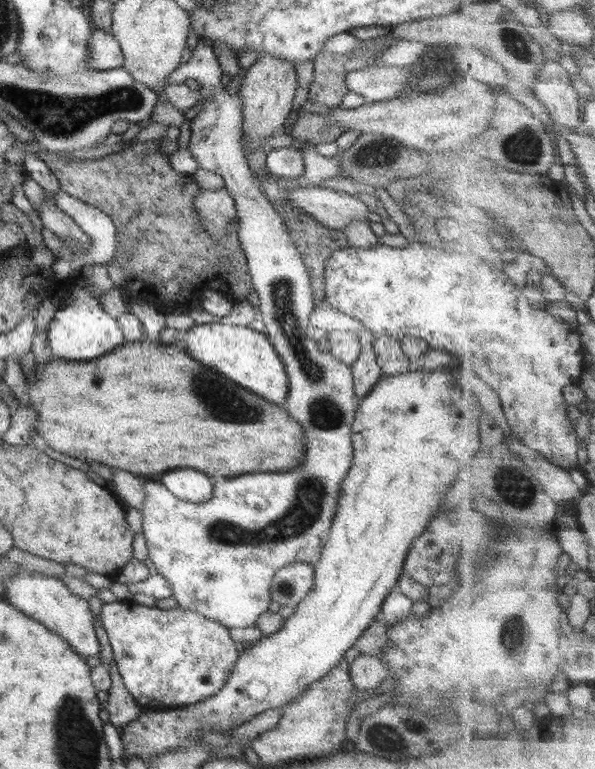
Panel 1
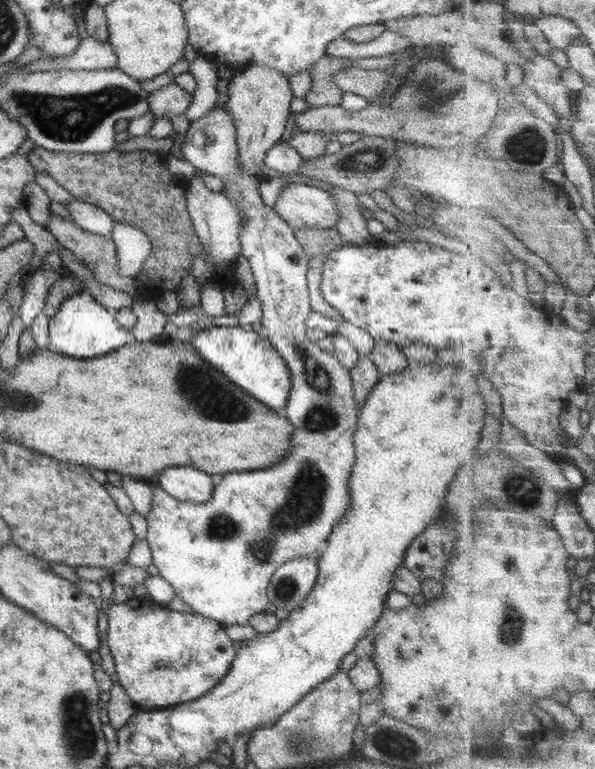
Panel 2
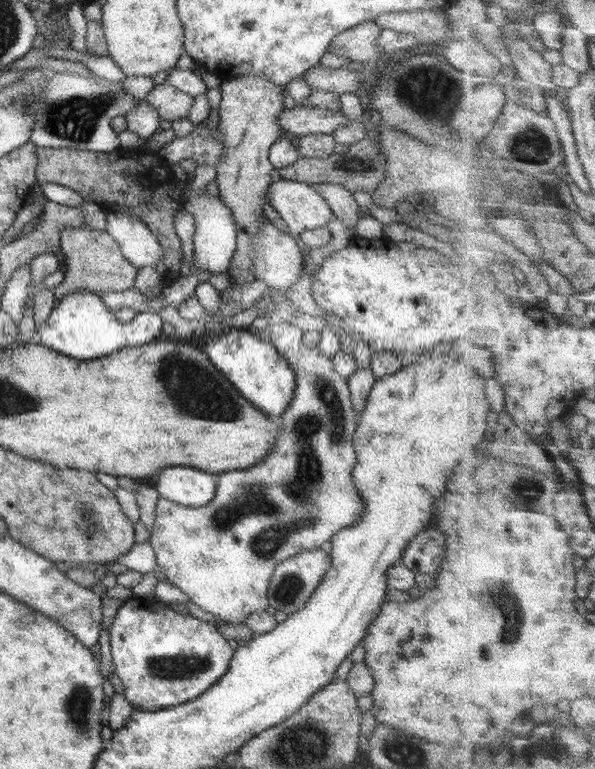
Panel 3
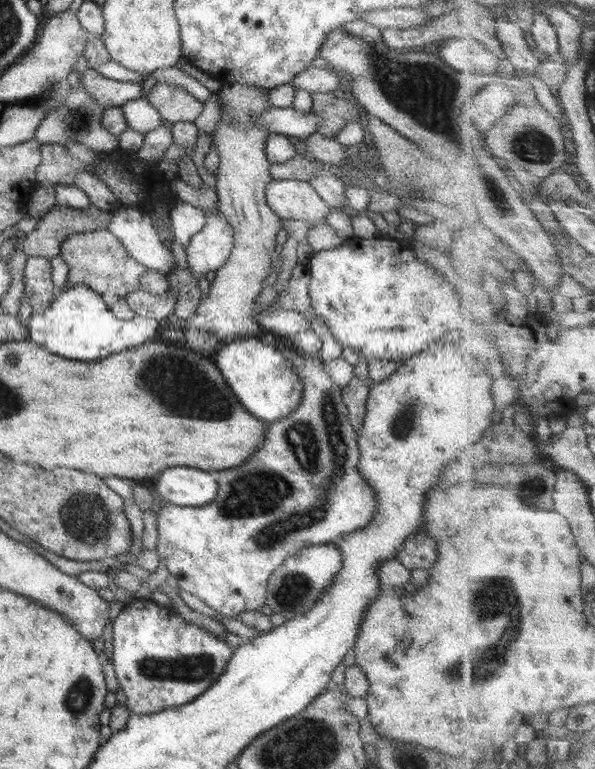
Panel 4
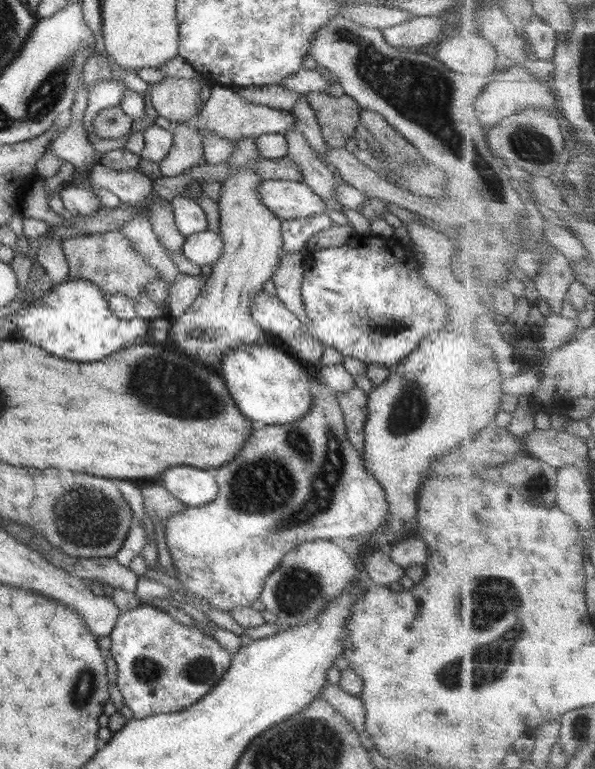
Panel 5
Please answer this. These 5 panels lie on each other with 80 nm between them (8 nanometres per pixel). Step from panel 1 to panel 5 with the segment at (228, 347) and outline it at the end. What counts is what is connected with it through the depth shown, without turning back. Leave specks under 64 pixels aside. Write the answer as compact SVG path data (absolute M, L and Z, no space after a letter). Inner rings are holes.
M254 343L230 350L220 368L219 376L238 412L251 423L289 424L301 420L312 407L310 373L293 356L272 346Z

